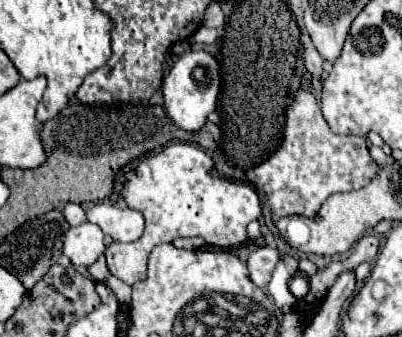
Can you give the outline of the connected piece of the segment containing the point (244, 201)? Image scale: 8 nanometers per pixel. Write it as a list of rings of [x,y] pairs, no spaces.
[[[169,143],[163,147],[161,153],[143,159],[133,171],[125,173],[127,183],[123,183],[119,197],[125,201],[129,209],[143,213],[145,231],[133,243],[111,241],[107,245],[105,257],[107,257],[109,271],[115,277],[119,277],[121,281],[129,285],[135,285],[147,275],[147,259],[149,259],[151,249],[159,243],[171,243],[177,237],[203,237],[209,245],[215,245],[215,247],[233,247],[233,245],[241,245],[247,241],[247,233],[245,233],[247,223],[261,215],[259,195],[255,193],[251,185],[241,185],[241,183],[233,183],[233,181],[209,175],[211,169],[213,169],[213,159],[201,147],[189,145],[189,143]]]

